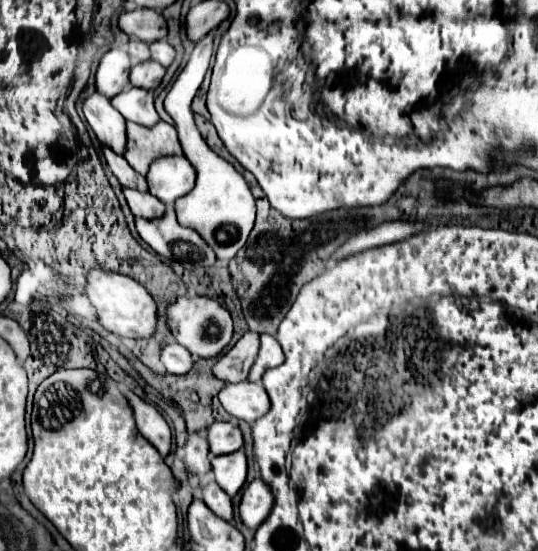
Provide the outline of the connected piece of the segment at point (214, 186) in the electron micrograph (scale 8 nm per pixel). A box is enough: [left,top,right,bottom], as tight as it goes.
[165,35,255,263]

